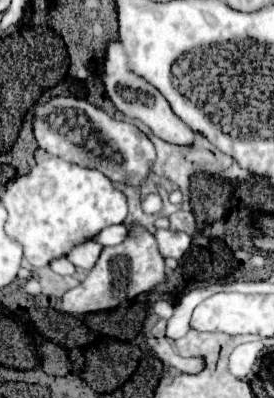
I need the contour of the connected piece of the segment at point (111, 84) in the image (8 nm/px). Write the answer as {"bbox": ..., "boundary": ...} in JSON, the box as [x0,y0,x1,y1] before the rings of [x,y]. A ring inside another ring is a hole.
{"bbox":[103,41,195,145],"boundary":[[[119,41],[109,45],[105,67],[103,67],[103,83],[105,83],[107,95],[113,101],[113,105],[117,107],[117,111],[127,115],[129,119],[143,121],[151,129],[153,135],[157,135],[159,139],[163,139],[167,143],[173,143],[173,145],[191,145],[193,143],[195,133],[171,111],[167,99],[155,87],[151,87],[151,83],[147,83],[143,77],[135,75],[127,67],[127,53],[123,51],[123,45]]]}

